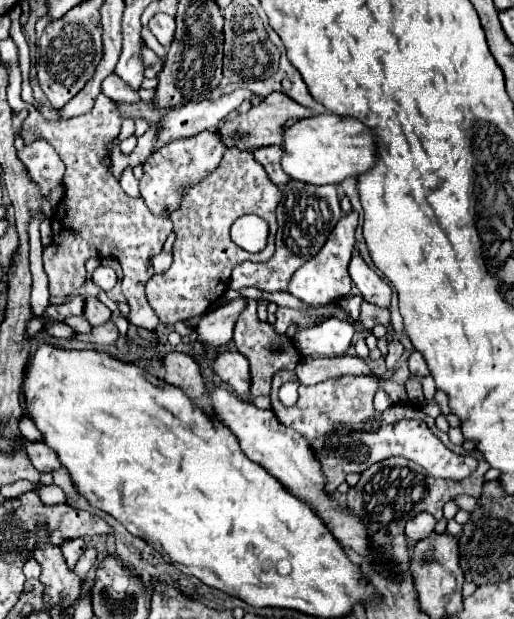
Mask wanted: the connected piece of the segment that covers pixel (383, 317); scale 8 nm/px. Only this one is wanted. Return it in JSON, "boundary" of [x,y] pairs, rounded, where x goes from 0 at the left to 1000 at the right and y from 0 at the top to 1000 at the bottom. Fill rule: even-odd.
{"boundary":[[[704,489],[700,515],[712,532],[724,532],[732,522],[759,525],[759,499],[755,496],[728,496],[728,489]]]}

